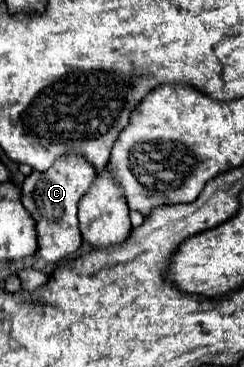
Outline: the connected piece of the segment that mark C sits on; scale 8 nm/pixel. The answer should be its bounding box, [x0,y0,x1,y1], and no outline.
[23,152,95,262]

